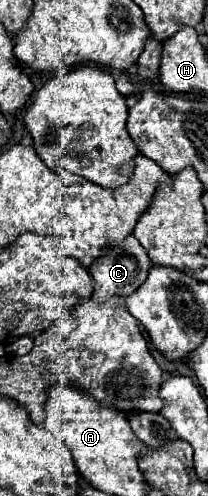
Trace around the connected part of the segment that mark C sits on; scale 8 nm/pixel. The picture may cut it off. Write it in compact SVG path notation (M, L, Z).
M134 234L126 236L124 244L114 244L114 248L108 248L106 256L100 256L92 266L90 266L90 274L94 278L94 292L92 298L98 302L108 300L110 296L118 294L118 296L130 296L130 292L138 290L140 284L144 284L148 270L150 270L150 258L146 256L146 250L142 248L142 244L136 240Z

